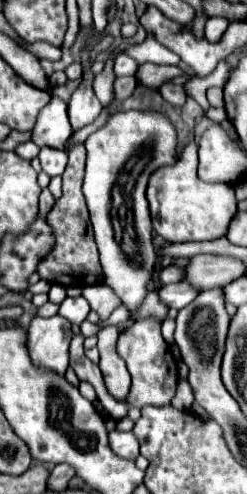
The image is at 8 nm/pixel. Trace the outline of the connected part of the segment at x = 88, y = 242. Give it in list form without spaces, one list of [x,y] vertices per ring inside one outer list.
[[[73,146],[69,150],[69,162],[63,172],[63,196],[55,202],[53,210],[47,214],[47,222],[51,230],[55,232],[55,244],[47,252],[47,256],[39,262],[37,274],[41,280],[47,280],[49,284],[61,284],[61,286],[93,286],[95,282],[103,282],[103,270],[99,262],[99,252],[97,244],[93,238],[91,222],[89,222],[89,212],[87,204],[81,192],[83,184],[83,170],[85,170],[85,146]]]

